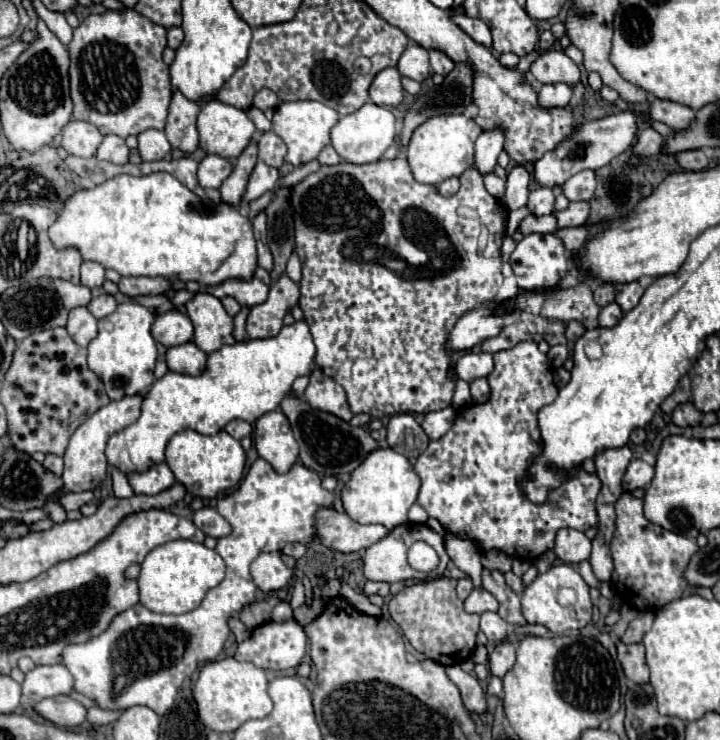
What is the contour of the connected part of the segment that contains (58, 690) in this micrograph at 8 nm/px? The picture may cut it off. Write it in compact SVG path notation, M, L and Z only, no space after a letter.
M37 666L35 670L25 674L23 696L31 702L41 702L45 698L53 698L59 694L69 694L73 690L73 676L63 666Z

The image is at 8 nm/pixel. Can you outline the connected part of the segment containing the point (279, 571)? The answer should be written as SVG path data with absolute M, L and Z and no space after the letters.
M281 552L259 554L251 564L251 576L259 590L273 592L287 586L291 580L291 570L285 566Z

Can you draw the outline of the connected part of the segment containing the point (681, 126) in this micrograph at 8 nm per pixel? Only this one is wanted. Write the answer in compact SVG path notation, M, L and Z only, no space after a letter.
M655 100L651 104L651 118L659 120L675 130L685 130L693 124L693 116L695 110L677 104L677 102L669 102L669 100Z

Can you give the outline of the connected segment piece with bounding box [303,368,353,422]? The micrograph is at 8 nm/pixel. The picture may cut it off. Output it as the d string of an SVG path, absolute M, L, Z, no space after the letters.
M319 368L311 372L309 386L307 386L303 398L313 408L331 412L345 422L349 422L353 418L353 412L351 412L347 398L345 398L345 390L335 380L329 380L329 376L325 376Z

